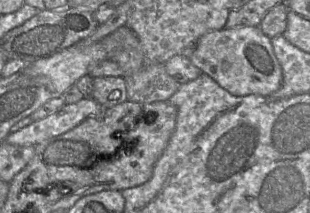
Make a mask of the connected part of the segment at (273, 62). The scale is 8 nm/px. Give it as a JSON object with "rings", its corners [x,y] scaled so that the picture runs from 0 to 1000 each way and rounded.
{"rings":[[[835,122],[719,131],[648,169],[613,258],[616,291],[758,451],[871,446],[910,404],[910,319],[874,183]]]}

